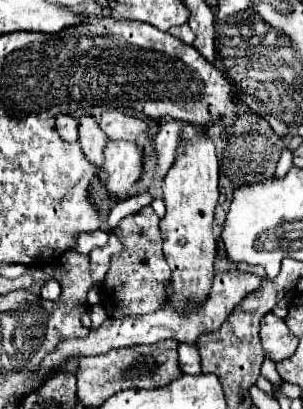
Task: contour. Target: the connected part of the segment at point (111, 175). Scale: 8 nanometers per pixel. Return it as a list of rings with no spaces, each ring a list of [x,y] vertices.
[[[108,142],[104,148],[106,162],[102,166],[104,186],[116,200],[128,198],[128,190],[138,182],[144,170],[142,152],[136,142]]]

